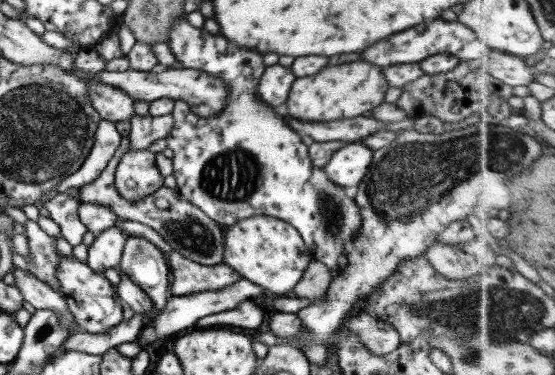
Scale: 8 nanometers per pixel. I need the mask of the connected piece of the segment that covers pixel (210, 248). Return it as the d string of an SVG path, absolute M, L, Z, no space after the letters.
M121 135L119 147L101 170L97 178L93 181L79 186L77 193L83 203L95 203L101 207L111 209L119 220L137 221L157 232L173 251L182 253L185 259L191 260L199 265L217 265L222 262L224 235L220 225L209 219L197 205L191 205L189 201L183 199L179 194L174 195L171 188L165 186L158 187L153 193L143 196L143 198L131 202L127 201L115 190L114 171L119 158L129 149L129 137Z

